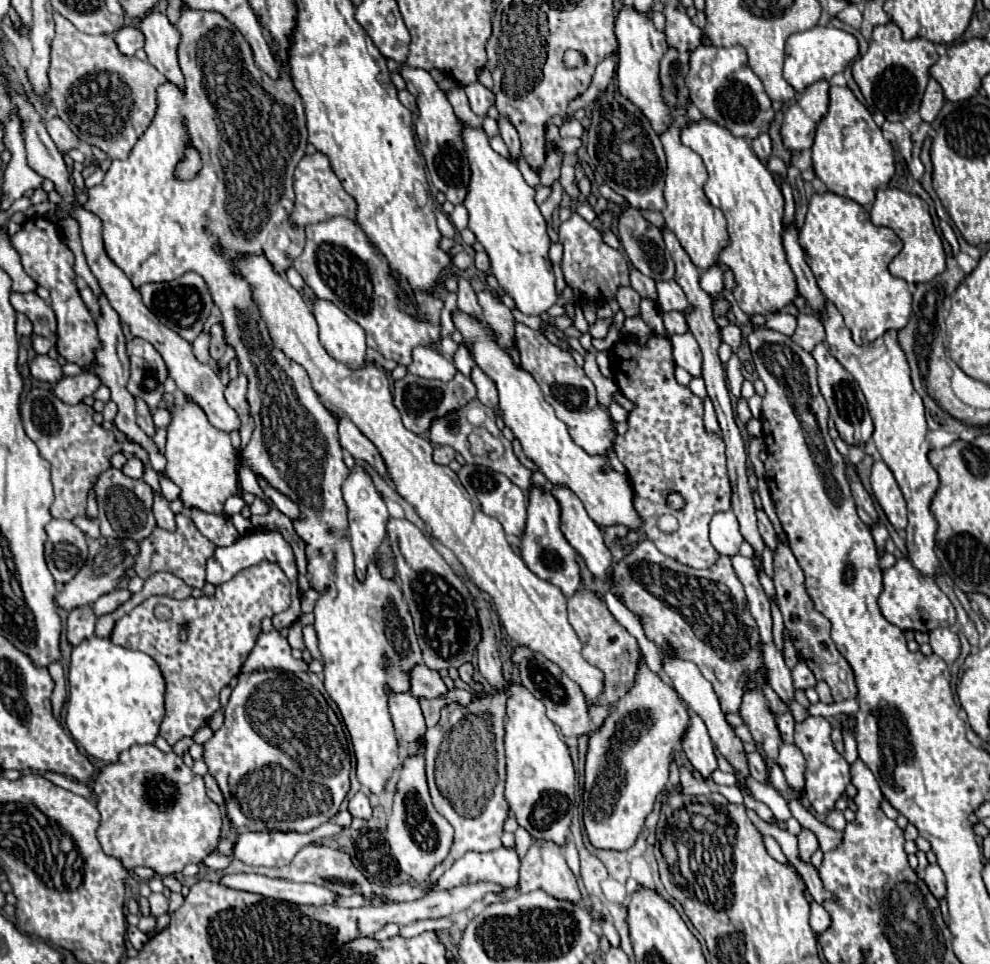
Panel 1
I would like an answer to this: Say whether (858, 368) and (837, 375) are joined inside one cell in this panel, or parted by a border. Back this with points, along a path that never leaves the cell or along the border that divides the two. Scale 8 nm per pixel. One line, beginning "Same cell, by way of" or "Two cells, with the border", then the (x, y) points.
Two cells, with the border (825, 341), (831, 349), (831, 354), (853, 376), (855, 382), (857, 382), (865, 395), (869, 414), (874, 424), (872, 438)

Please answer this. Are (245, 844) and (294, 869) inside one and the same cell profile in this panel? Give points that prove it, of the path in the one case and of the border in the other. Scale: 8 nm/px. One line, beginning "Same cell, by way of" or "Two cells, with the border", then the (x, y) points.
Two cells, with the border (232, 859), (238, 860), (242, 862), (242, 865), (248, 867), (283, 867), (287, 866), (297, 855), (297, 852), (305, 846), (323, 842)

